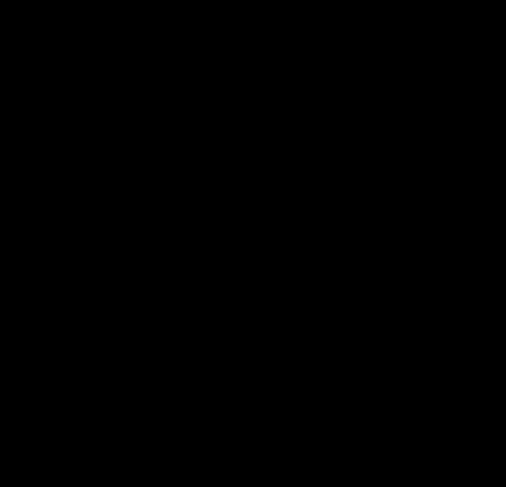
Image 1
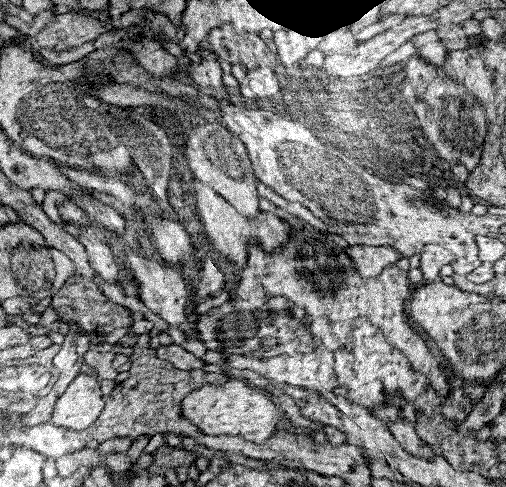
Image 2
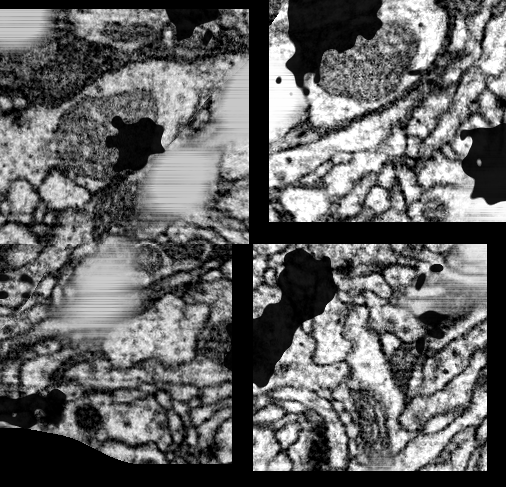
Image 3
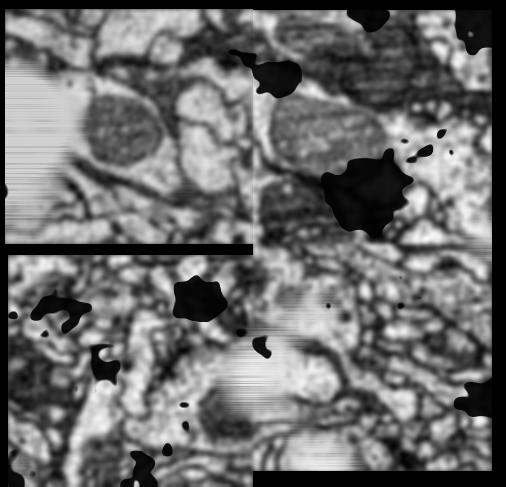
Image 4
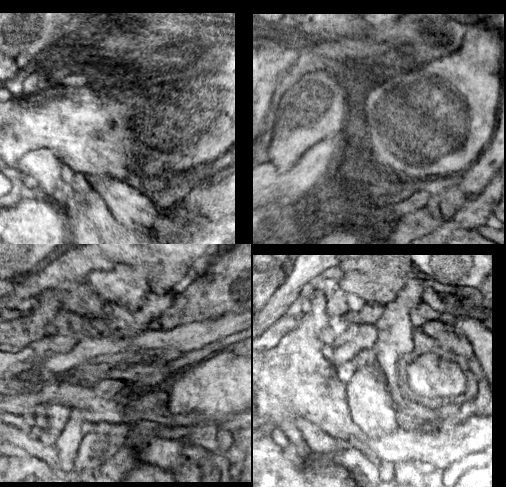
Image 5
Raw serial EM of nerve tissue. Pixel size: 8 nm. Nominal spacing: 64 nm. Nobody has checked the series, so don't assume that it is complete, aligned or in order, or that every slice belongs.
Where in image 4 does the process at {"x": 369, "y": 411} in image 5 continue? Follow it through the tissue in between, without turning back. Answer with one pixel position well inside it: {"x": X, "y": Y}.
{"x": 135, "y": 367}

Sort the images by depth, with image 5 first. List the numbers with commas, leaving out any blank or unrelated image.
5, 2, 3, 4

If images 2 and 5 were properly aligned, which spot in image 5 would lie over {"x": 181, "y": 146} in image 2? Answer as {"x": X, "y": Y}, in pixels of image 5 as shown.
{"x": 355, "y": 102}

